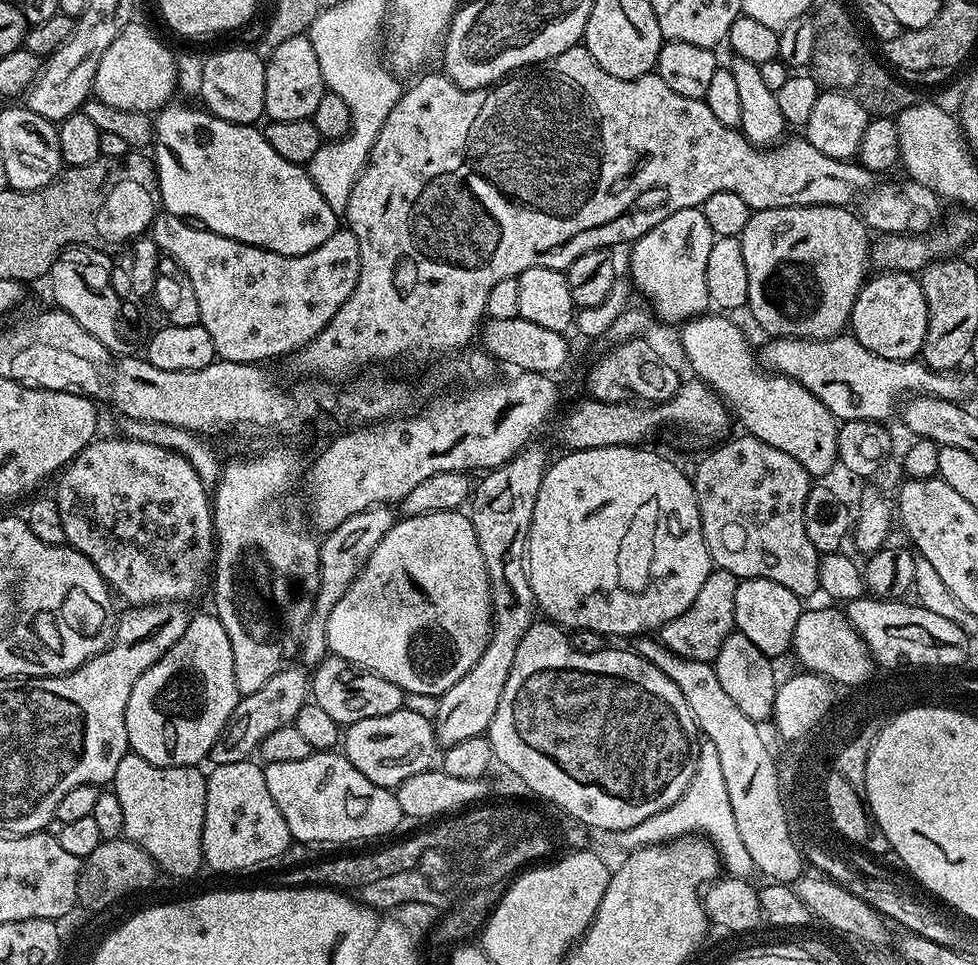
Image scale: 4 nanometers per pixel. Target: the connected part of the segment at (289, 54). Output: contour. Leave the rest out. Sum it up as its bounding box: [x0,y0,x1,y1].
[264,35,326,122]

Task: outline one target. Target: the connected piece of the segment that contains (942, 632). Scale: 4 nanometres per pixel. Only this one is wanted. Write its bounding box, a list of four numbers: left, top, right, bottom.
[846,594,958,666]

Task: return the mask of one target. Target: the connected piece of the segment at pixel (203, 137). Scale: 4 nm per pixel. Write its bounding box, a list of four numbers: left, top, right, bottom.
[154,107,338,256]

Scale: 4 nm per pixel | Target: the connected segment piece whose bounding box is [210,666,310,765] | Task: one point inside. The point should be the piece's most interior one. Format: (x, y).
(256, 716)

